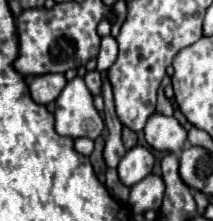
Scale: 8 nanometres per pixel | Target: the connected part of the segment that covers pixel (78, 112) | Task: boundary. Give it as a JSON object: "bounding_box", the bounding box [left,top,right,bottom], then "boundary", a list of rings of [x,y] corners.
{"bounding_box":[54,76,104,140],"boundary":[[[78,76],[70,80],[56,98],[54,118],[56,132],[60,136],[96,140],[104,130],[104,122],[92,102],[92,94]]]}

